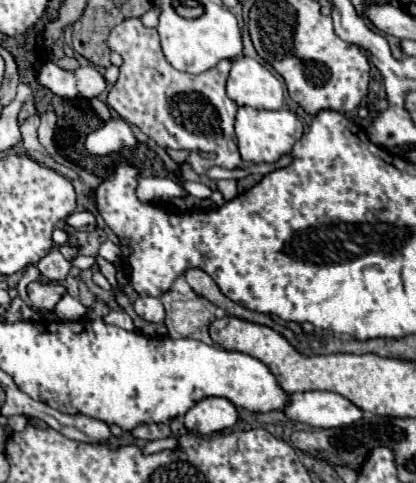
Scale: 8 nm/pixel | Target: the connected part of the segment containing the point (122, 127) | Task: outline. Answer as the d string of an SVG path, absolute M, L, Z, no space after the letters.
M110 119L102 129L86 137L86 149L92 155L110 155L124 149L134 149L138 145L130 125L124 119Z

